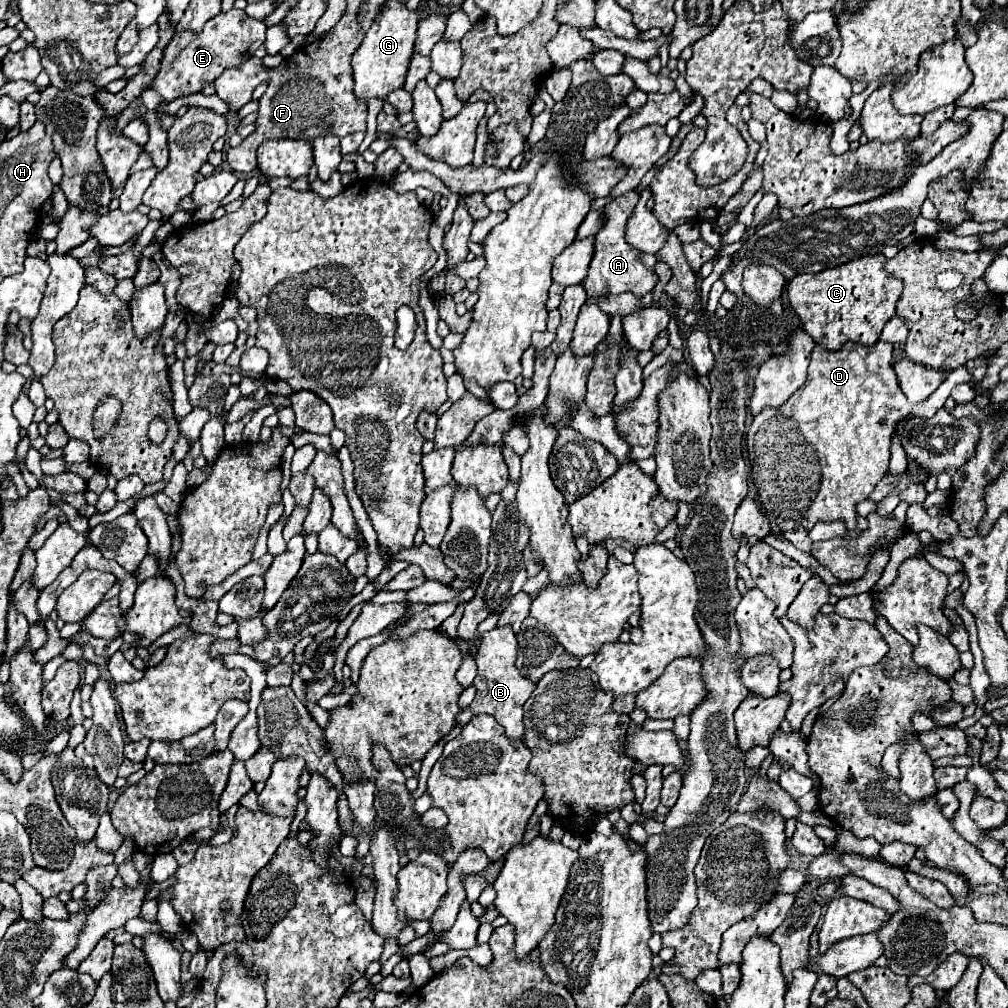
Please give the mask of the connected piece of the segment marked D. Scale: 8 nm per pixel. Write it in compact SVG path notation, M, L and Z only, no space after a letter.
M847 342L835 352L816 344L811 353L807 382L781 408L765 408L753 418L753 424L747 432L747 452L753 472L753 484L759 490L759 502L763 506L763 512L777 528L811 530L819 520L845 520L845 526L853 530L857 524L855 504L865 500L887 472L895 424L908 414L932 418L944 406L952 389L960 383L969 384L977 394L985 394L981 390L981 384L973 382L973 376L966 367L960 366L947 375L945 381L927 400L912 404L899 388L891 364L891 352L893 346L889 342L877 342L873 346L859 346Z

